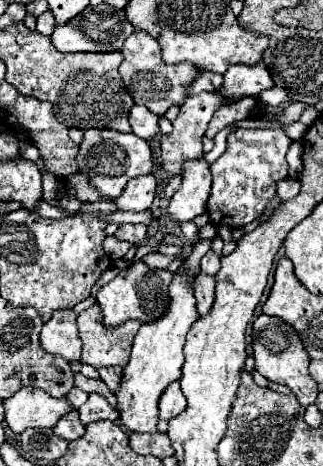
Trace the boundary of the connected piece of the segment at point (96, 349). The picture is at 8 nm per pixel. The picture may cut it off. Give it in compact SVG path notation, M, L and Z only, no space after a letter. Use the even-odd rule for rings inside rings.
M95 303L87 311L79 313L77 325L79 325L79 337L83 341L81 363L93 367L127 365L133 337L141 327L139 321L127 321L115 329L105 327L101 323L101 309Z

